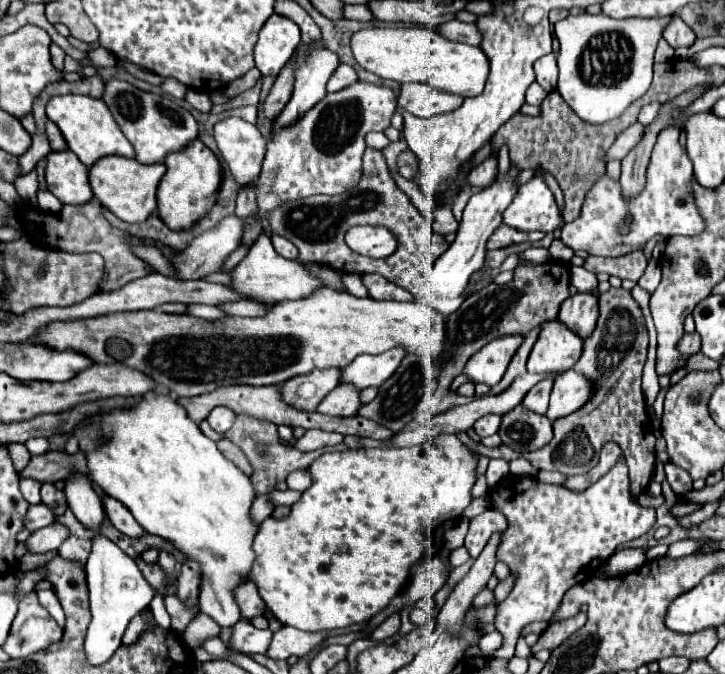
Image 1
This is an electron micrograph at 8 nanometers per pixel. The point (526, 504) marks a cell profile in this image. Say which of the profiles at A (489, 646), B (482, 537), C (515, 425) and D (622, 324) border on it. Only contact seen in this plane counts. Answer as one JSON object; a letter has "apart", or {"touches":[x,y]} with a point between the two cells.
{"A":{"touches":[501,642]},"B":{"touches":[505,517]},"C":"apart","D":{"touches":[628,477]}}

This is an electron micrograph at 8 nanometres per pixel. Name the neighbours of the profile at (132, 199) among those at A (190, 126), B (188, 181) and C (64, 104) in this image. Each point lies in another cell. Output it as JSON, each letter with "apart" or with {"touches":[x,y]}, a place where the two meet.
{"A":{"touches":[146,163]},"B":{"touches":[158,183]},"C":{"touches":[110,155]}}

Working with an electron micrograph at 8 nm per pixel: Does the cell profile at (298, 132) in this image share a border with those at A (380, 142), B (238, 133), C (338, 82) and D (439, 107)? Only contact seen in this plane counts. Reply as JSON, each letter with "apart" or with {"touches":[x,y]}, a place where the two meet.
{"A":{"touches":[368,133]},"B":{"touches":[262,161]},"C":{"touches":[343,88]},"D":{"touches":[397,102]}}

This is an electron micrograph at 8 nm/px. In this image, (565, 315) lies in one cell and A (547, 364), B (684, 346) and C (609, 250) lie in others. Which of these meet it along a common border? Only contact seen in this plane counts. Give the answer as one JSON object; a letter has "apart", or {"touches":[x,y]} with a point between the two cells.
{"A":{"touches":[569,328]},"B":"apart","C":"apart"}

